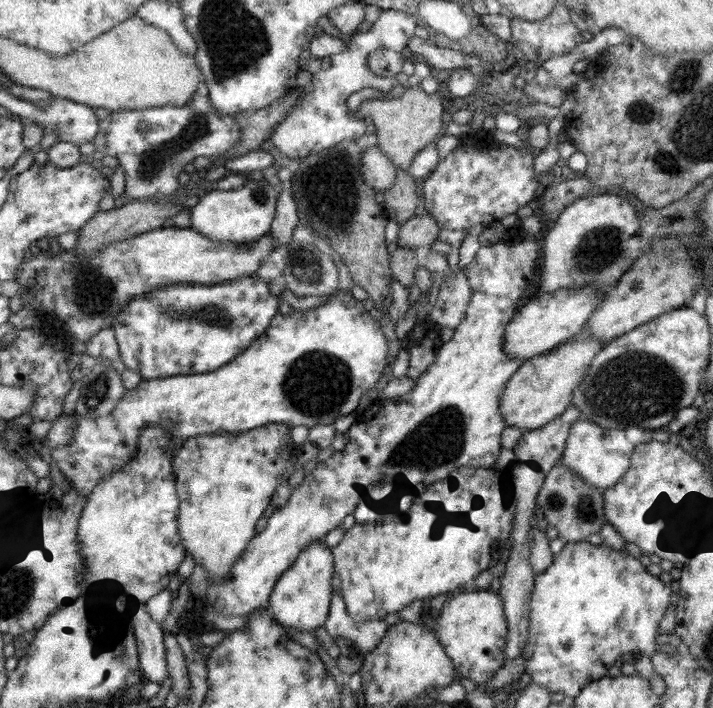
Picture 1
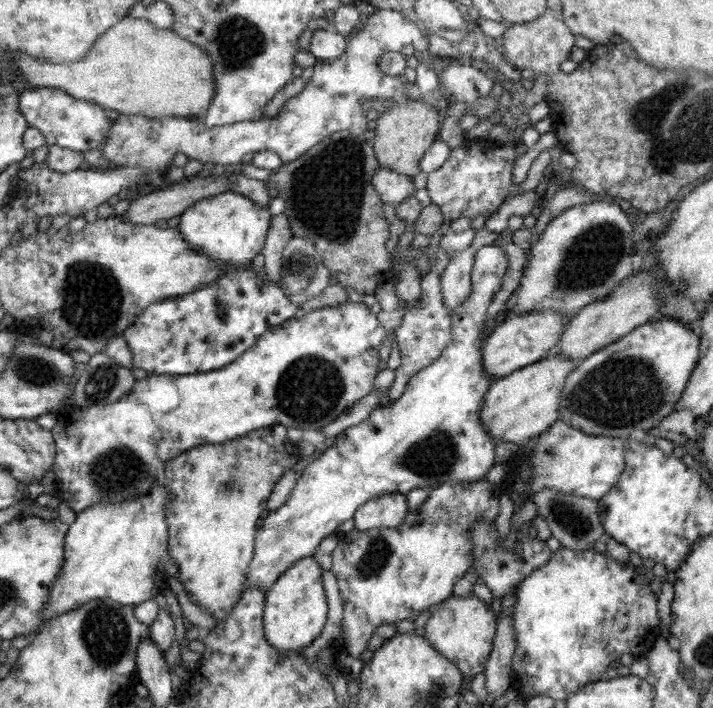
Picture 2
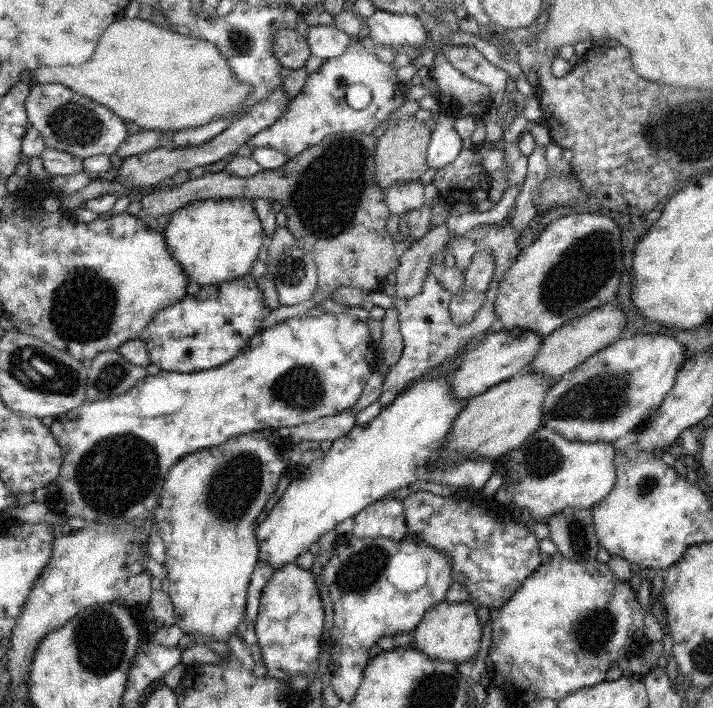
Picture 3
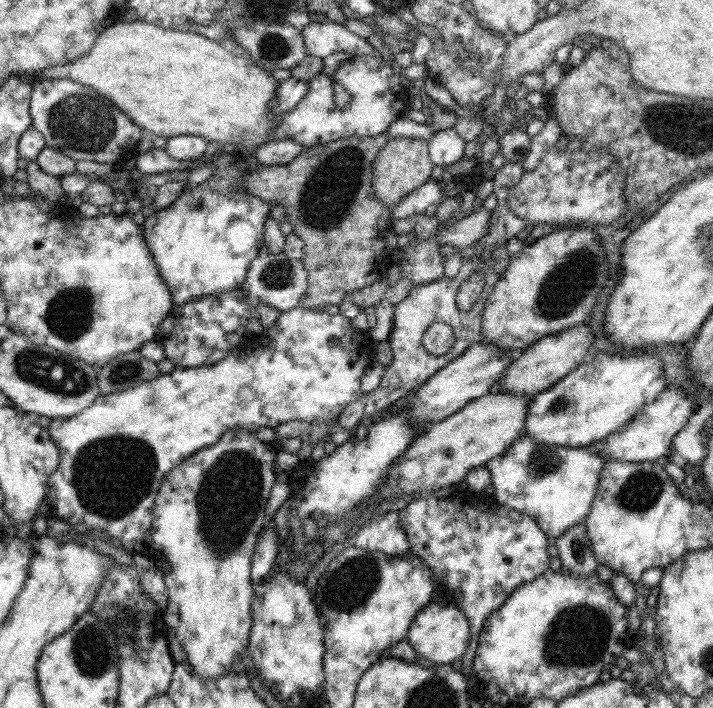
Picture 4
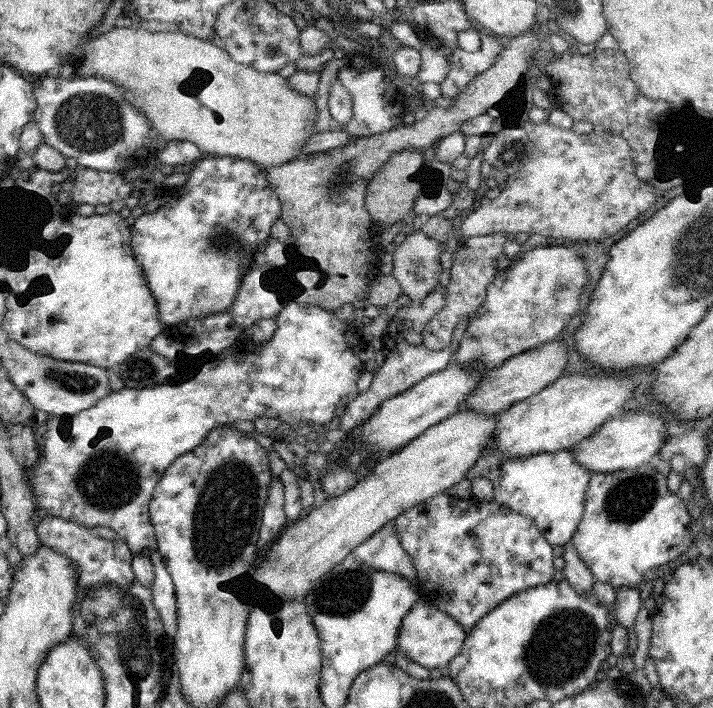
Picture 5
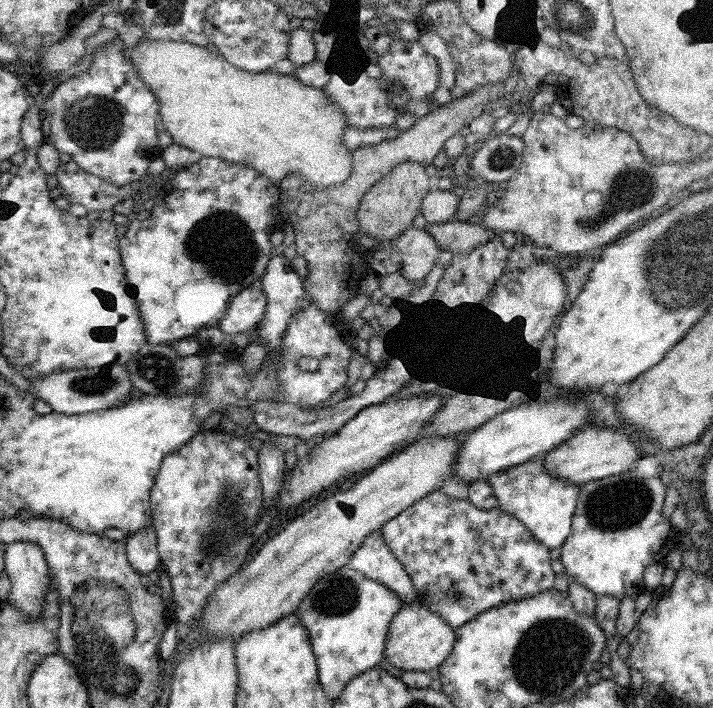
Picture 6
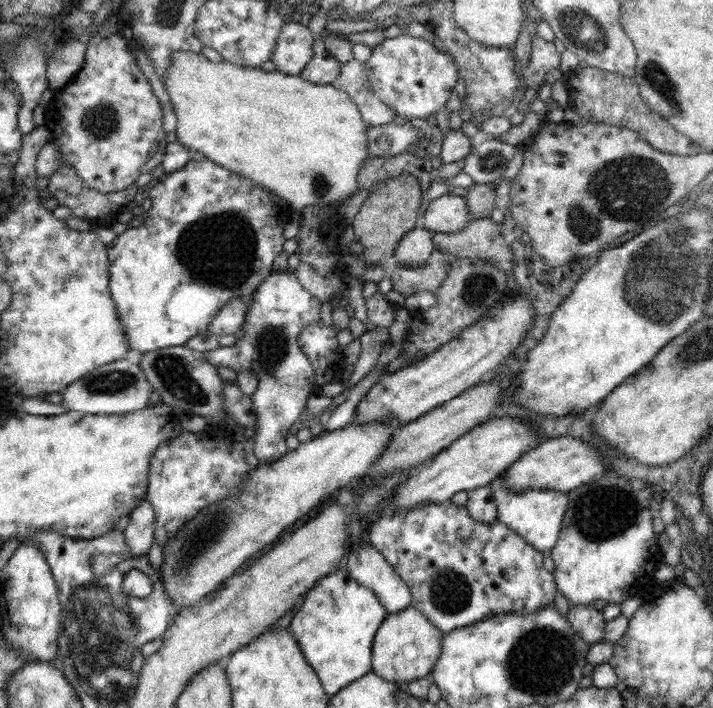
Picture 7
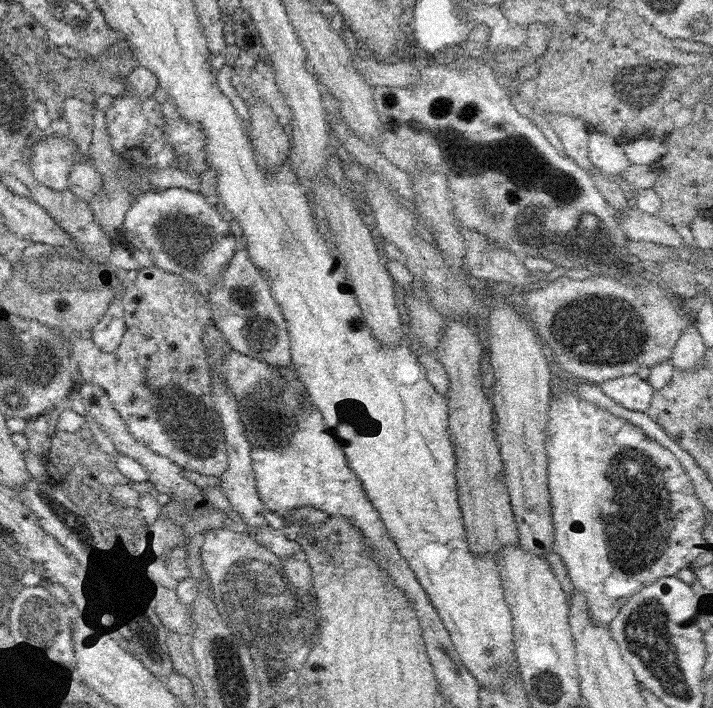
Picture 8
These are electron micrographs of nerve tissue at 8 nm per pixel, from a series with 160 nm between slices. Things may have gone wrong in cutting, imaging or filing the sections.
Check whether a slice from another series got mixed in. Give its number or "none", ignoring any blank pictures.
8

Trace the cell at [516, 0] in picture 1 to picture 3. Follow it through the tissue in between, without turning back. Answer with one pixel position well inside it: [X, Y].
[510, 0]

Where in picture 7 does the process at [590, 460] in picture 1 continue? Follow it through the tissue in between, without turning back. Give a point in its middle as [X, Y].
[538, 515]

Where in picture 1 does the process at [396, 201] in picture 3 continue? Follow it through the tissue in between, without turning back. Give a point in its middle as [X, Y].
[377, 171]

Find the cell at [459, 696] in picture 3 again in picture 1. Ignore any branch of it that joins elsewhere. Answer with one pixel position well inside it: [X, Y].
[409, 661]

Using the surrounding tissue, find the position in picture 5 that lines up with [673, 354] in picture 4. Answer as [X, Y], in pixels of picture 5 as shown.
[673, 354]

